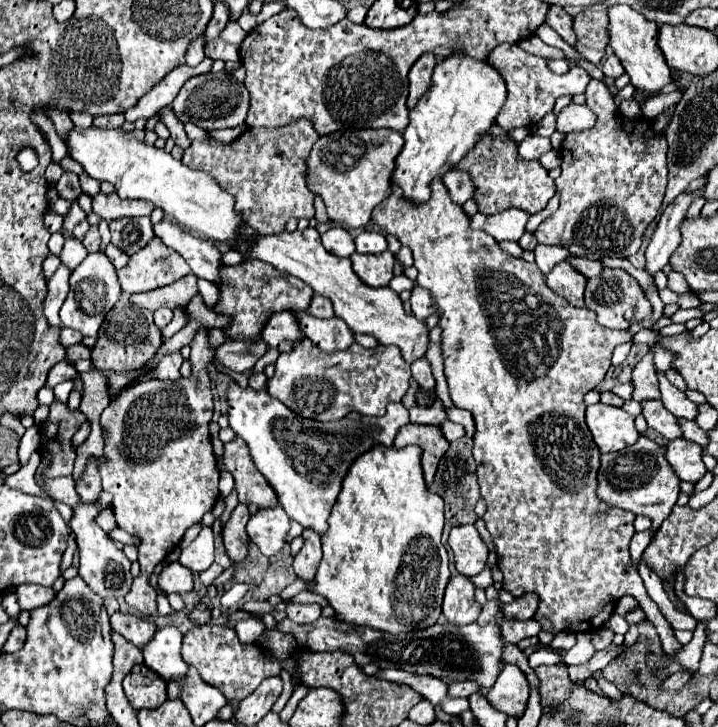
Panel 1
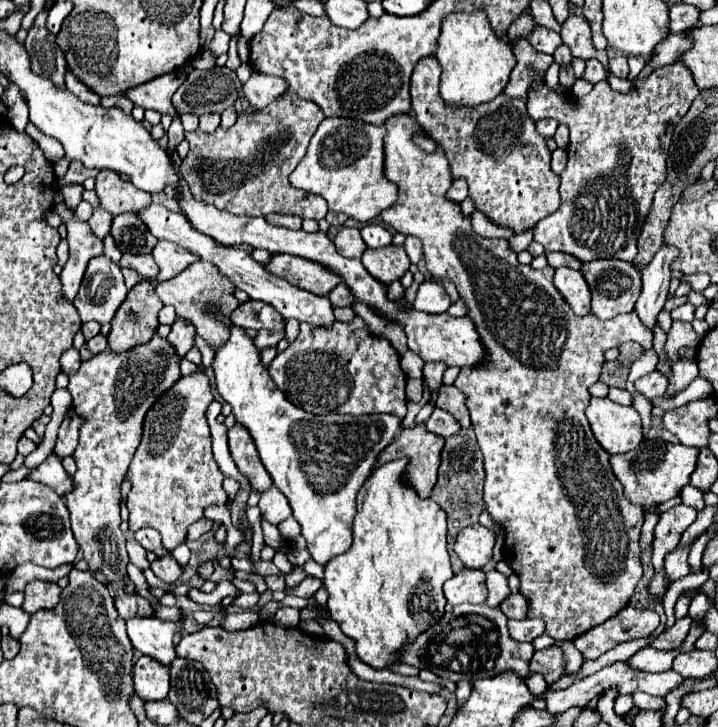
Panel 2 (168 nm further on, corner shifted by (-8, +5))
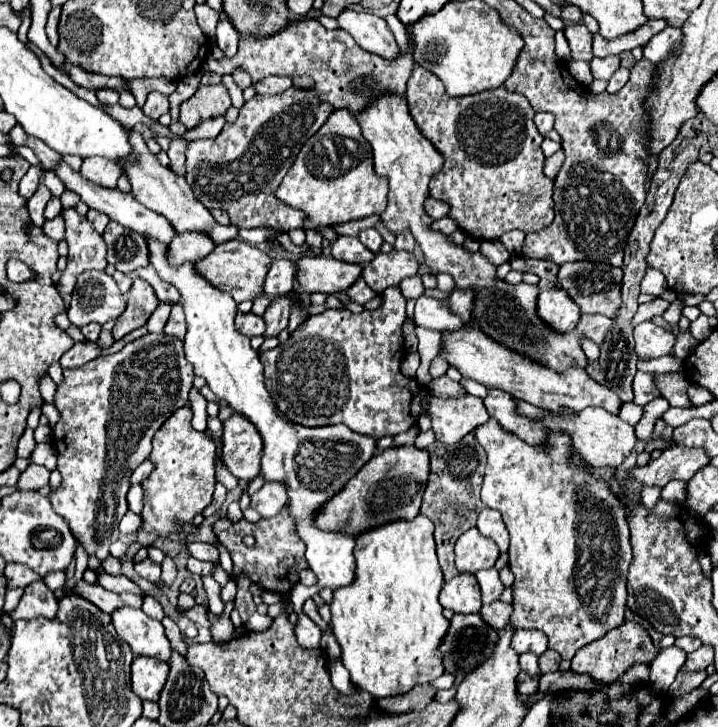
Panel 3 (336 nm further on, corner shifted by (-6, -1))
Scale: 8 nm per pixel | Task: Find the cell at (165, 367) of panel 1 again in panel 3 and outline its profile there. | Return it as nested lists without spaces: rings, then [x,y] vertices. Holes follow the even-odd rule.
[[[173,304],[171,306],[171,316],[169,316],[163,332],[169,334],[169,336],[181,336],[183,338],[185,330],[187,328],[185,328],[185,320],[183,320],[183,308],[181,308],[181,304]]]

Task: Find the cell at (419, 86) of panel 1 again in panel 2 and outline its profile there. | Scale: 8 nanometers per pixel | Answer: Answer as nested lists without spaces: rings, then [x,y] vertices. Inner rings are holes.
[[[435,56],[423,58],[413,70],[411,104],[417,124],[441,142],[453,178],[467,178],[469,198],[477,210],[517,234],[533,228],[559,208],[559,176],[551,172],[551,152],[547,150],[545,138],[537,134],[525,102],[509,100],[501,94],[501,98],[469,110],[469,114],[449,114],[449,108],[439,96],[441,74]]]

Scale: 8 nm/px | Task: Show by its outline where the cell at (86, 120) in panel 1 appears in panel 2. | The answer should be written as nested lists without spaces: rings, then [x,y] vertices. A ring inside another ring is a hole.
[[[67,72],[65,82],[67,82],[67,90],[69,90],[71,94],[75,94],[81,102],[85,102],[85,104],[93,104],[93,106],[99,104],[99,96],[97,96],[95,92],[91,92],[83,82],[79,82],[71,72]]]

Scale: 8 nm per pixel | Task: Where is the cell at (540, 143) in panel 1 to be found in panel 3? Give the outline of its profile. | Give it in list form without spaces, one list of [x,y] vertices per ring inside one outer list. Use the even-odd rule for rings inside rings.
[[[537,112],[537,114],[535,114],[535,126],[537,126],[537,130],[539,130],[541,134],[549,132],[549,130],[553,128],[553,116],[551,116],[549,112]]]

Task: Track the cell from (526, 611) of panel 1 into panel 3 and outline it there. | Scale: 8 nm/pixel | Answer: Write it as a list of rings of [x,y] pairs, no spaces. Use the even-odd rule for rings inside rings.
[[[505,602],[487,604],[479,610],[479,616],[483,618],[485,624],[489,624],[491,628],[501,632],[505,628],[505,624],[509,622],[509,618],[511,618],[511,604],[505,604]]]

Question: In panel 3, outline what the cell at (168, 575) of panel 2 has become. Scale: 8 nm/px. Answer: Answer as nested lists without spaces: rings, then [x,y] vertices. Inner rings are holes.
[[[145,558],[143,562],[137,562],[135,564],[135,572],[141,576],[141,578],[147,578],[149,582],[157,582],[161,578],[161,566],[151,562],[149,558]]]

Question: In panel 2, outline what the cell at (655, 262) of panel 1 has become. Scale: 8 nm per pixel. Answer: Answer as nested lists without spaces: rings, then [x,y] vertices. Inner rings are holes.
[[[663,244],[661,250],[653,256],[653,260],[641,270],[643,290],[637,300],[635,312],[639,314],[641,322],[645,326],[651,326],[657,322],[657,314],[663,310],[667,298],[669,298],[669,280],[671,280],[671,262],[679,256],[679,248]]]

